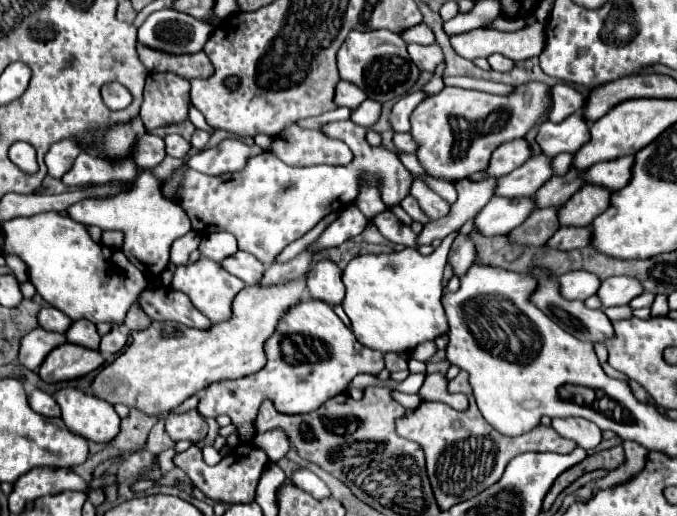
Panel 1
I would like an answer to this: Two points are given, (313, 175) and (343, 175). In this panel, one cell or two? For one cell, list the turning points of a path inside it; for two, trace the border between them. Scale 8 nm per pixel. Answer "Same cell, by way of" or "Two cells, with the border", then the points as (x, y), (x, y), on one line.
Same cell, by way of (328, 173)

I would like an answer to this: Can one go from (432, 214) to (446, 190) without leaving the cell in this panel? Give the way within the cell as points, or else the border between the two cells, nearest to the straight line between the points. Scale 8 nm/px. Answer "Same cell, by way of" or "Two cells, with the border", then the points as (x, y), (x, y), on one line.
Two cells, with the border (414, 180), (421, 179), (425, 181), (429, 188), (432, 188), (450, 205)

